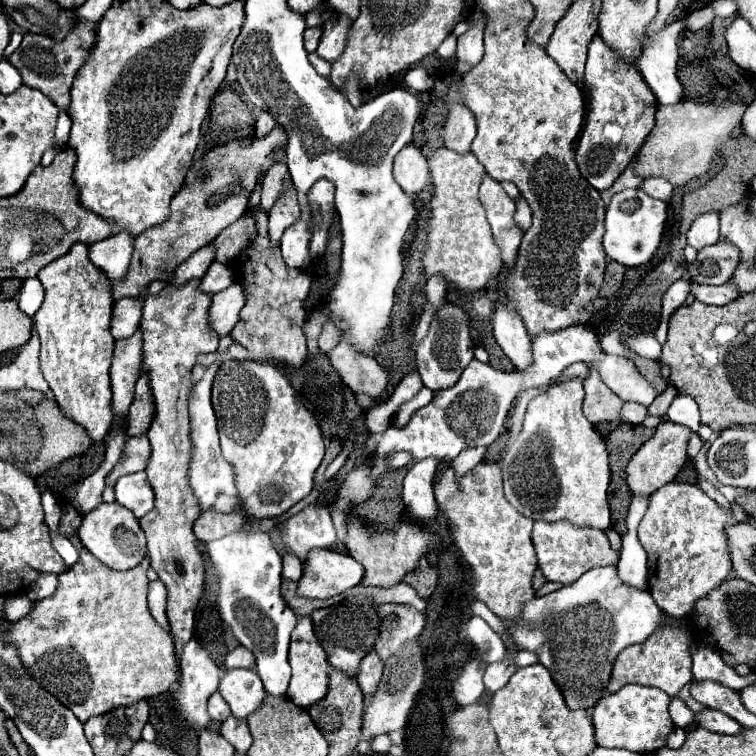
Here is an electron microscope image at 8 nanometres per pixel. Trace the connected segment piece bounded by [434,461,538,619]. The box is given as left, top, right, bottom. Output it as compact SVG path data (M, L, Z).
M482 461L476 465L468 475L460 479L460 483L454 481L454 471L444 469L442 475L434 481L434 495L440 511L448 519L448 523L454 525L454 543L460 549L460 553L466 557L474 571L474 597L482 603L486 603L498 617L502 619L516 619L522 613L522 607L532 601L534 589L532 589L532 575L536 571L536 553L532 545L532 525L534 521L520 515L504 497L502 493L502 473L498 463Z

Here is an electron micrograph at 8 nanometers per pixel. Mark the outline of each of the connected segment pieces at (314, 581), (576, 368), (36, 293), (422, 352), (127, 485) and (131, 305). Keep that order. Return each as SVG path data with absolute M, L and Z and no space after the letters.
M316 549L304 561L304 575L298 579L296 593L300 597L328 599L350 587L356 587L364 575L364 567L346 553Z
M574 363L572 367L566 367L566 369L562 371L562 375L560 375L556 381L562 381L562 379L572 379L572 377L586 379L586 377L588 377L588 365L584 365L584 363Z
M26 279L22 283L20 293L18 293L20 311L24 311L28 317L34 317L34 313L42 305L42 299L44 299L44 289L42 289L40 281L38 279Z
M444 303L444 311L432 319L428 335L418 343L416 347L416 367L422 377L424 387L432 391L442 391L452 387L466 365L472 361L474 349L472 349L472 339L470 339L470 323L468 323L468 313L456 303Z
M146 471L124 475L116 481L116 501L142 519L154 507L154 491L146 479Z
M120 299L112 307L112 335L132 335L140 323L140 299Z

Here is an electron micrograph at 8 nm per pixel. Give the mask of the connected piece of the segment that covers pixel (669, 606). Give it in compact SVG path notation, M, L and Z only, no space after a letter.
M672 481L650 495L650 507L638 525L638 539L648 553L648 589L656 605L667 615L677 618L689 615L699 599L730 577L732 559L728 559L728 523L744 523L744 519L738 519L736 511L718 505L692 483Z

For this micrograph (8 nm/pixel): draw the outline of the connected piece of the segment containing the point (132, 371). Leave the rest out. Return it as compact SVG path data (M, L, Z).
M140 333L128 339L118 339L114 345L110 379L112 379L112 411L124 417L134 399L134 387L140 377Z

